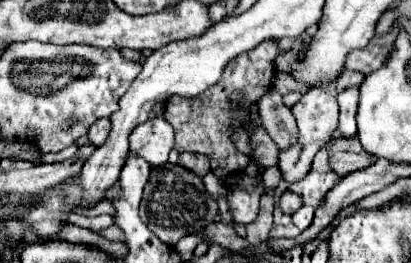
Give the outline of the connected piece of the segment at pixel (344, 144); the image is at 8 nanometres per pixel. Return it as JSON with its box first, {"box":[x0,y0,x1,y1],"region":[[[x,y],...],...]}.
{"box":[328,136,376,176],"region":[[[356,136],[354,138],[332,138],[328,142],[328,154],[330,154],[330,166],[338,176],[364,170],[376,160],[376,156],[370,156],[362,148]]]}

